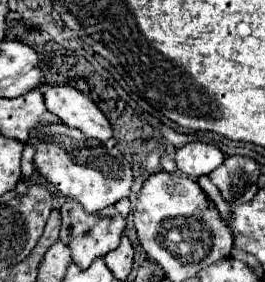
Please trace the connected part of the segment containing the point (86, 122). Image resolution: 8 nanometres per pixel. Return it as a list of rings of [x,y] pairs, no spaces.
[[[48,87],[44,91],[44,101],[50,113],[54,113],[64,125],[80,129],[86,137],[100,139],[106,143],[114,137],[112,125],[96,103],[74,87]]]

